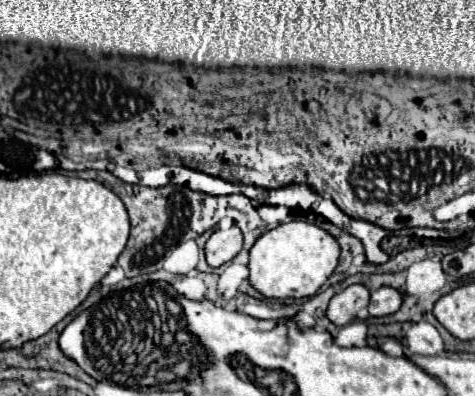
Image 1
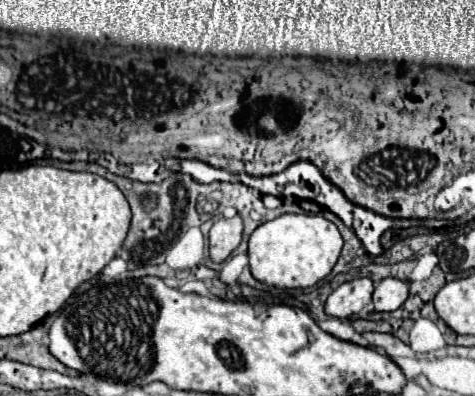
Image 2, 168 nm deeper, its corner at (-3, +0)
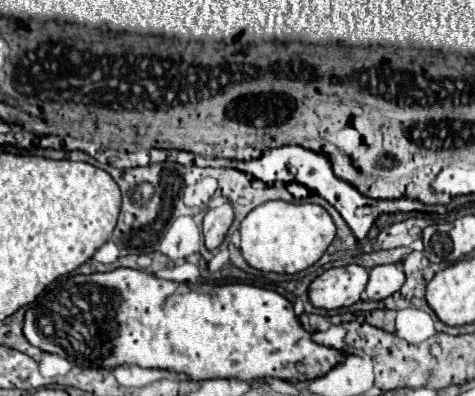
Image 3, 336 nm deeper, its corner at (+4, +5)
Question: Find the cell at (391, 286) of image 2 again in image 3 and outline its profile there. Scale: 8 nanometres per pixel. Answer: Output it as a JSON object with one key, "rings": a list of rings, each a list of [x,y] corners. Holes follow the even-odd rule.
{"rings":[[[380,265],[370,269],[370,279],[366,285],[368,299],[382,301],[396,293],[404,283],[404,271],[398,265]]]}

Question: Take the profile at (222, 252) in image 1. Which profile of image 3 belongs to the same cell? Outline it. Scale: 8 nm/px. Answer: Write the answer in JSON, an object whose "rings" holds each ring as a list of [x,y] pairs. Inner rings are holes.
{"rings":[[[230,203],[216,209],[208,209],[208,213],[204,215],[204,241],[208,251],[214,251],[222,245],[232,221],[234,221],[234,213]]]}

